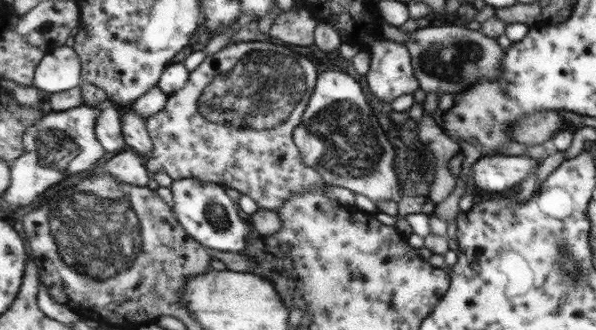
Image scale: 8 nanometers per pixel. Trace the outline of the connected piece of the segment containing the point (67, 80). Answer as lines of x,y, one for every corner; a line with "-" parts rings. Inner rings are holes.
73,46
55,49
49,52
39,65
36,84
41,90
53,93
65,93
83,85
83,63
81,55

